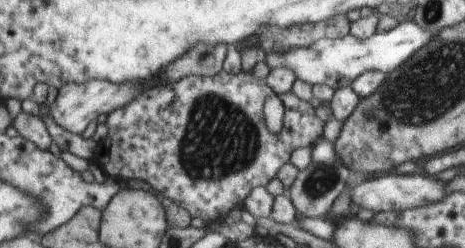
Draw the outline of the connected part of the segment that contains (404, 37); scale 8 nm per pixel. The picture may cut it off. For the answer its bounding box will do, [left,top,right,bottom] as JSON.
[259,21,437,90]

